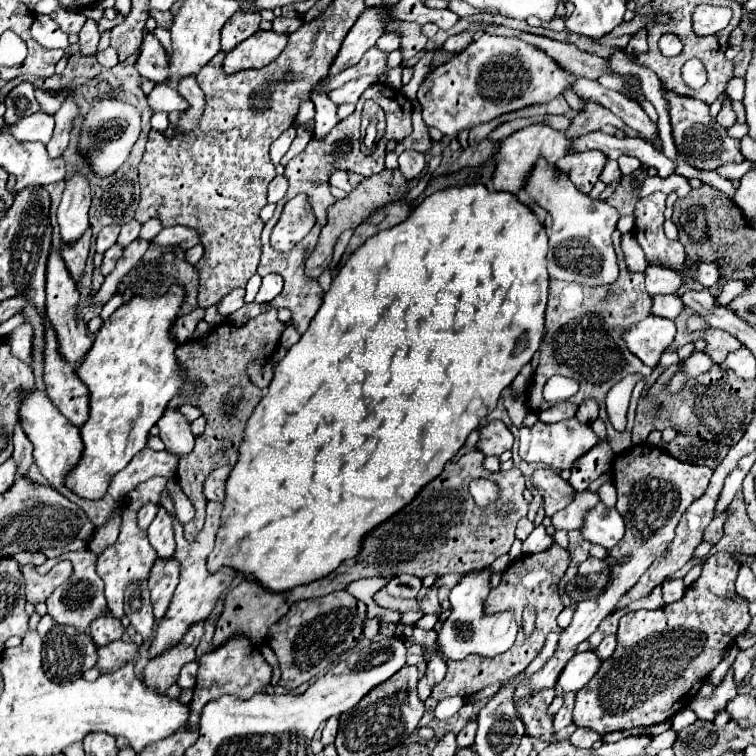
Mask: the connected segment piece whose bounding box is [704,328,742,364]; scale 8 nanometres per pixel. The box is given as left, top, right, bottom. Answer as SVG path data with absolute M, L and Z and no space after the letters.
M710 328L710 330L706 332L704 340L706 340L704 352L706 352L716 364L722 362L728 352L734 352L734 350L742 348L740 342L732 338L732 334L728 334L726 330L720 330L720 328L718 328L718 330L716 330L716 328Z

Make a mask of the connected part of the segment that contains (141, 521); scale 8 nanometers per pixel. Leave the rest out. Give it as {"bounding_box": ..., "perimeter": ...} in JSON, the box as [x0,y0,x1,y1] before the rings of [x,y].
{"bounding_box":[138,502,158,530],"perimeter":[[[152,502],[144,504],[144,506],[138,510],[138,526],[146,530],[146,528],[150,526],[150,522],[154,520],[156,512],[158,512],[158,504],[152,504]]]}

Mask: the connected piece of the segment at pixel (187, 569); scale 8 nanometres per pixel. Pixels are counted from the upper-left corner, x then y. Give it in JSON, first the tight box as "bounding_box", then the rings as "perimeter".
{"bounding_box":[148,490,236,658],"perimeter":[[[164,490],[164,492],[162,492],[162,496],[160,496],[160,506],[162,506],[162,508],[164,508],[164,510],[166,510],[166,512],[168,512],[168,514],[170,514],[170,516],[173,516],[176,518],[176,521],[174,522],[174,538],[176,538],[176,554],[174,554],[174,558],[176,558],[176,560],[178,560],[178,562],[180,562],[180,584],[178,584],[178,588],[176,588],[176,592],[174,592],[174,596],[172,596],[172,602],[170,602],[170,606],[168,606],[168,610],[166,610],[166,614],[164,614],[164,618],[162,618],[162,620],[160,620],[160,624],[158,624],[158,628],[156,628],[156,632],[154,632],[154,638],[152,638],[152,646],[150,646],[150,650],[148,650],[148,654],[150,654],[150,658],[156,658],[156,656],[158,656],[158,654],[160,654],[160,652],[166,652],[166,648],[168,648],[168,646],[170,646],[170,648],[172,648],[172,644],[178,644],[178,642],[180,642],[180,640],[182,640],[182,638],[184,638],[184,632],[188,632],[188,628],[190,628],[190,626],[192,626],[192,624],[198,624],[198,622],[200,622],[200,620],[206,620],[206,618],[208,618],[208,616],[210,616],[210,612],[212,612],[212,608],[214,608],[214,604],[216,604],[216,600],[218,600],[218,596],[220,596],[220,594],[222,594],[222,592],[224,592],[224,590],[226,590],[226,588],[228,588],[228,586],[230,586],[230,582],[232,582],[232,578],[234,578],[234,576],[236,576],[236,572],[234,572],[234,570],[232,570],[232,568],[220,568],[220,570],[218,570],[218,572],[216,572],[216,574],[210,574],[210,572],[208,572],[208,568],[206,568],[206,556],[208,556],[208,554],[210,554],[210,552],[212,552],[212,548],[214,548],[214,540],[216,540],[216,530],[218,530],[218,528],[220,528],[220,512],[222,512],[222,504],[220,504],[220,502],[208,502],[208,506],[206,506],[206,522],[204,522],[204,528],[202,528],[202,530],[200,530],[200,532],[198,532],[198,536],[196,536],[196,540],[194,540],[194,542],[190,542],[190,544],[188,544],[188,542],[186,542],[186,540],[184,540],[184,536],[182,536],[182,524],[180,524],[180,522],[177,520],[177,516],[176,516],[175,510],[174,510],[172,499],[171,499],[171,496],[170,496],[168,490]]]}

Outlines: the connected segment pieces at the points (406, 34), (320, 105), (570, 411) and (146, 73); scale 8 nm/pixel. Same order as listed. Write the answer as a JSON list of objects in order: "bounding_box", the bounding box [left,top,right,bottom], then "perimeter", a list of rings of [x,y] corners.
[{"bounding_box":[388,22,428,60],"perimeter":[[[394,22],[394,24],[388,26],[388,30],[400,30],[402,32],[402,44],[400,44],[400,48],[402,48],[403,60],[408,60],[414,54],[418,54],[426,46],[426,42],[428,42],[428,38],[422,34],[422,26],[420,24]]]},{"bounding_box":[310,88,338,136],"perimeter":[[[312,88],[310,92],[310,100],[314,102],[316,106],[316,116],[314,116],[314,122],[316,122],[316,128],[314,128],[314,134],[316,136],[324,136],[338,120],[336,116],[336,110],[338,110],[338,104],[334,104],[330,98],[328,98],[328,92],[316,92]]]},{"bounding_box":[538,402,578,424],"perimeter":[[[558,402],[554,404],[552,408],[544,410],[544,412],[538,412],[538,418],[546,424],[554,424],[554,422],[560,422],[560,420],[566,420],[566,418],[572,418],[576,414],[578,406],[572,404],[572,402]]]},{"bounding_box":[136,32,168,84],"perimeter":[[[152,32],[144,34],[144,42],[140,50],[142,52],[136,62],[136,70],[140,72],[140,76],[146,80],[152,80],[154,84],[166,82],[168,80],[168,56]]]}]

